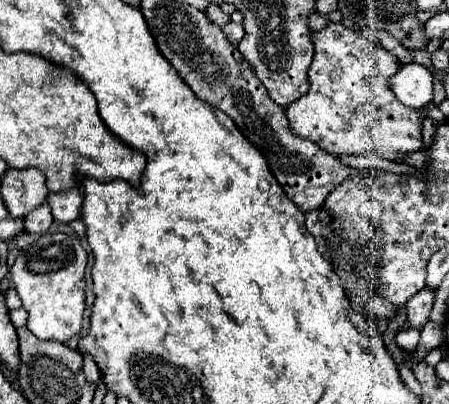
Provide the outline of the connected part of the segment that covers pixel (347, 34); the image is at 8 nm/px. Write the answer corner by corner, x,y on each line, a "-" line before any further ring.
329,23
321,33
311,33
315,55
309,67
309,91
287,109
289,129
303,137
315,141
321,149
333,155
373,155
381,151
383,157
393,159
395,155
403,155
409,151
419,151
423,147
421,139
421,119
425,117
419,109
409,109
397,101
395,93
389,89
387,79
399,69
399,61
395,55
385,51
379,43
369,43
361,39
359,33
345,27
343,23

